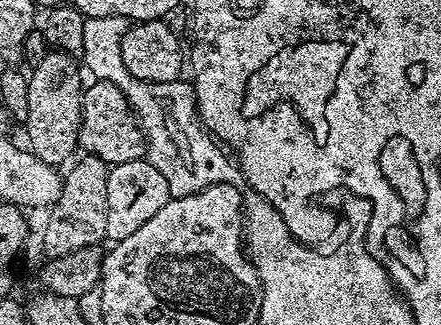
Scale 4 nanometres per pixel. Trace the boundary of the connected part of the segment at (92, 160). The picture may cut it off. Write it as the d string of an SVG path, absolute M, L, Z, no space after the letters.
M83 154L82 160L71 169L65 172L62 189L58 202L49 208L50 220L42 231L42 247L49 258L64 257L68 253L76 253L76 249L85 247L97 247L106 239L108 229L108 165L100 161L95 155Z

